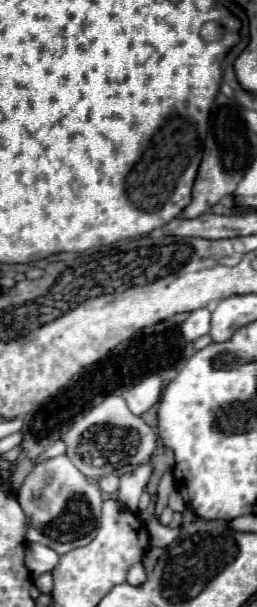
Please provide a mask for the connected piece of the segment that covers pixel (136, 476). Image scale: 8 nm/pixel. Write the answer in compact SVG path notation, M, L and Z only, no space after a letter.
M147 463L147 465L139 465L135 467L131 473L125 473L121 477L121 485L119 485L119 495L117 495L117 501L123 509L129 509L129 511L135 511L137 503L139 503L139 497L145 489L145 485L149 483L153 475L153 465Z

